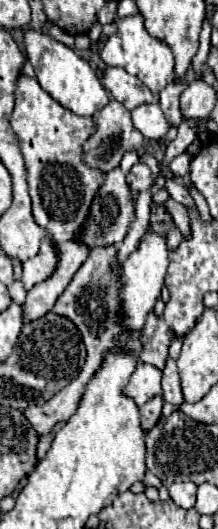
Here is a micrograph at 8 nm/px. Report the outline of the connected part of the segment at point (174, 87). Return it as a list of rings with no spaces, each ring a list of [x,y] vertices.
[[[174,80],[160,92],[160,108],[164,110],[168,122],[174,124],[174,126],[178,126],[182,122],[182,112],[178,108],[178,98],[180,98],[184,88],[186,88],[184,80]]]

